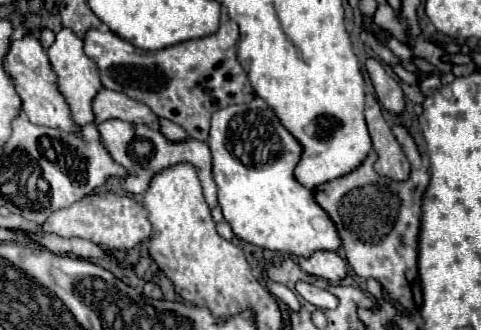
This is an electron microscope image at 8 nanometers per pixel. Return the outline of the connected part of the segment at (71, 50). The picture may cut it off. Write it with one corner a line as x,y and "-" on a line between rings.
61,28
55,36
55,42
49,46
47,50
51,68
57,76
57,88
61,92
61,96
65,98
69,110
71,110
71,118
77,126
89,124
93,122
93,110
91,110
91,100
95,98
97,90
101,88
99,82
99,74
97,74
97,66
85,56
83,52
83,40
79,36
75,36
69,28

